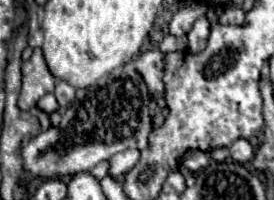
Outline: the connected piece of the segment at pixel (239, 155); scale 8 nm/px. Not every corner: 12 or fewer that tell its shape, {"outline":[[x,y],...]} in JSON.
{"outline":[[248,139],[230,145],[230,157],[236,163],[248,163],[254,147]]}

